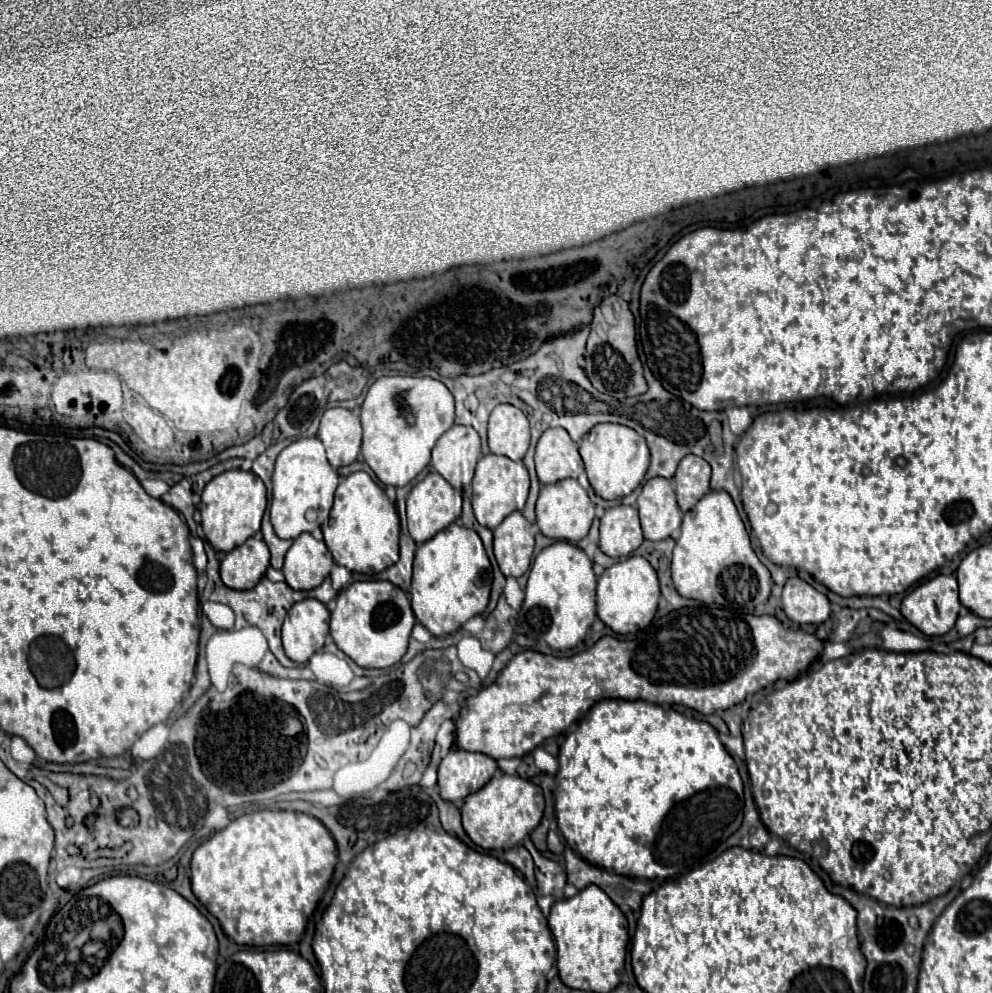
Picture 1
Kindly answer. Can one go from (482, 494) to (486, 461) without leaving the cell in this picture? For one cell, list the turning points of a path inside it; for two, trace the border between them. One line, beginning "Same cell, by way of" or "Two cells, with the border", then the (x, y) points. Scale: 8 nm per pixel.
Same cell, by way of (485, 479)

